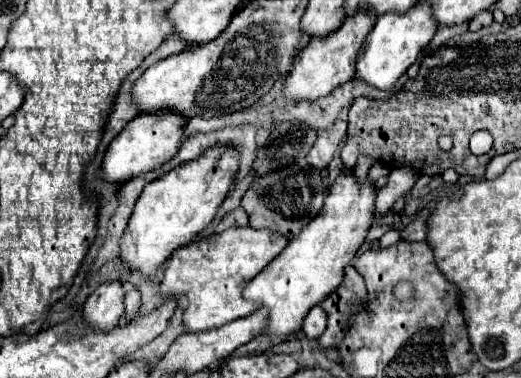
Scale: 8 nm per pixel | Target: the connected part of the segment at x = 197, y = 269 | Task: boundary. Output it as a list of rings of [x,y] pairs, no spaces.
[[[251,226],[229,228],[223,234],[193,240],[171,254],[159,284],[161,296],[165,300],[175,296],[187,298],[187,306],[183,310],[185,332],[205,332],[221,328],[231,320],[245,318],[255,310],[255,306],[251,306],[251,302],[243,302],[243,286],[247,280],[255,278],[275,256],[279,256],[287,242],[289,240],[285,236],[271,234],[271,230],[255,230]]]

